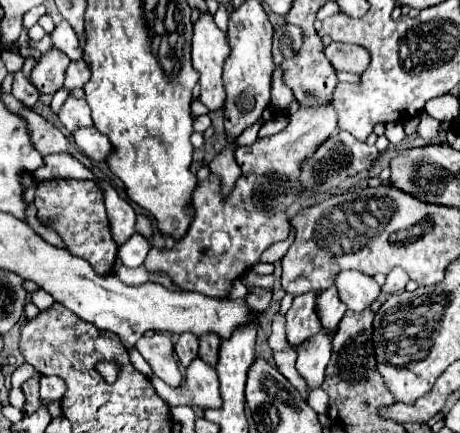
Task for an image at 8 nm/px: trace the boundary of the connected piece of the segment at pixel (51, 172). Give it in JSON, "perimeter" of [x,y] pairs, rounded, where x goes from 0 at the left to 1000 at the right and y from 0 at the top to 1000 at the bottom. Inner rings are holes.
{"perimeter":[[[143,353],[104,358],[96,372],[91,390],[74,400],[83,413],[209,413],[196,390]]]}

